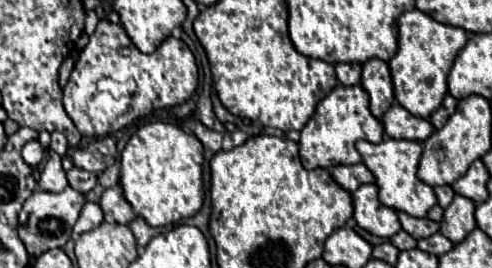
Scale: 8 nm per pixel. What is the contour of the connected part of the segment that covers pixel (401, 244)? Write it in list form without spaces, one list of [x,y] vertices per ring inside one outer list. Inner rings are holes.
[[[400,230],[398,234],[394,234],[394,236],[390,238],[390,242],[392,242],[398,250],[410,250],[410,248],[416,246],[416,240],[414,240],[408,232],[404,232],[404,230]]]

